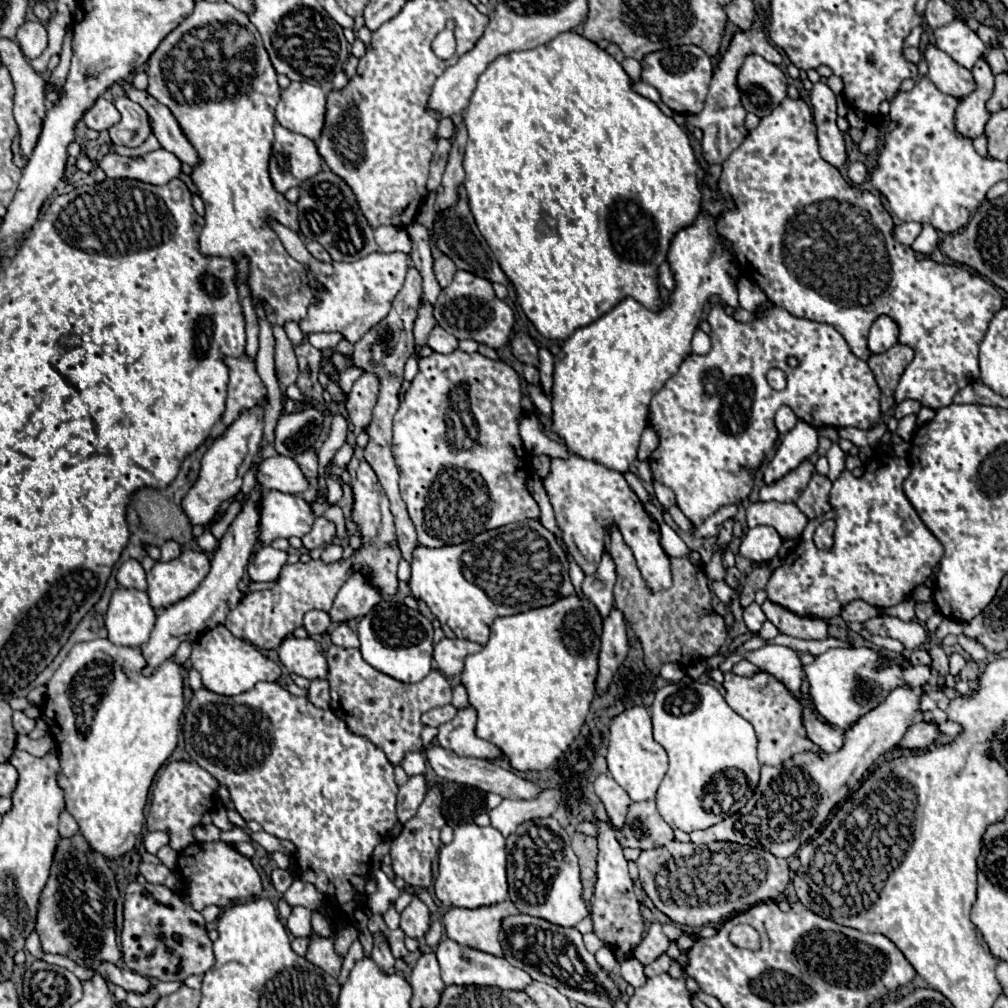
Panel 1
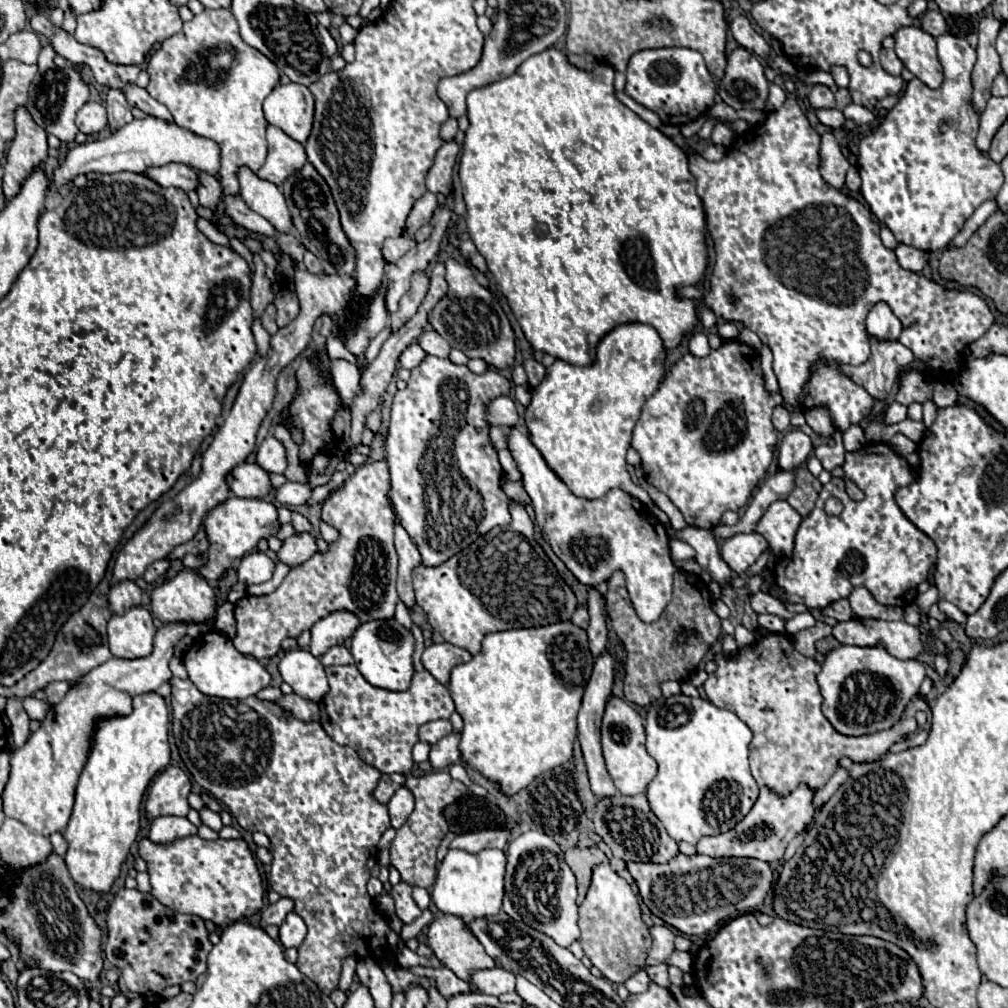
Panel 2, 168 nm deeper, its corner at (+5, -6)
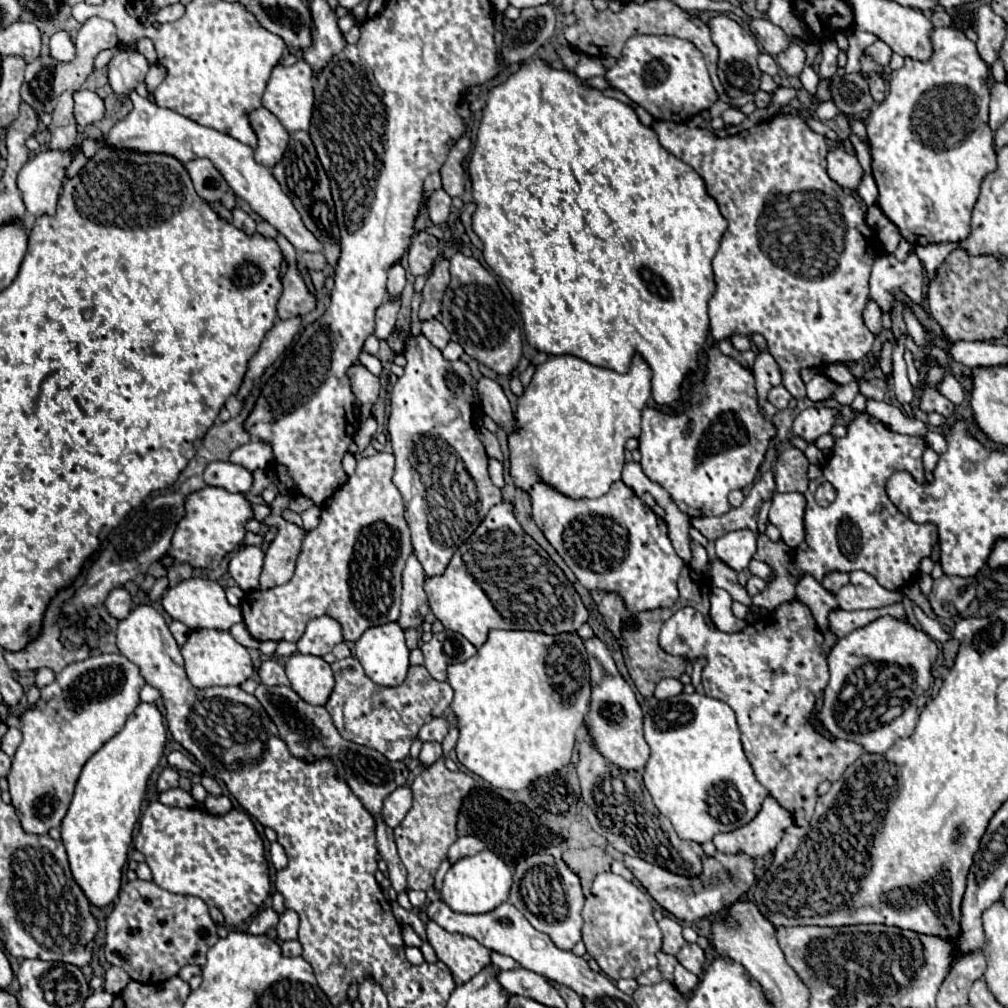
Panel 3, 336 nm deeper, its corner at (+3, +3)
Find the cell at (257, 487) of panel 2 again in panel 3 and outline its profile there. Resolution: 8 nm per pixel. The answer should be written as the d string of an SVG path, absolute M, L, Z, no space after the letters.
M213 461L205 467L203 481L205 485L221 487L229 493L247 493L253 483L253 475L241 465L233 465L229 461Z

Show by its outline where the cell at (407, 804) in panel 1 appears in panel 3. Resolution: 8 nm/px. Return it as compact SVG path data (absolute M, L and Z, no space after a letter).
M397 787L387 799L385 799L385 805L383 805L383 819L385 823L395 829L403 817L407 815L407 811L411 809L411 801L413 801L413 793L409 787Z

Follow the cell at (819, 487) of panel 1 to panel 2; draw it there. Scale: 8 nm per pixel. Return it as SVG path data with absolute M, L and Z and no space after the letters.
M801 466L795 470L797 474L797 480L795 480L795 490L791 492L791 496L787 498L787 502L801 514L801 516L807 516L813 508L815 508L815 502L819 498L819 492L821 492L821 482L807 470L807 466Z

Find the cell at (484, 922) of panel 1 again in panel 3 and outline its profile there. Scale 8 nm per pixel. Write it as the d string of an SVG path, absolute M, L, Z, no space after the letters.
M435 921L427 923L427 941L435 949L437 957L449 967L457 985L467 983L491 963L487 947L467 935L447 933Z

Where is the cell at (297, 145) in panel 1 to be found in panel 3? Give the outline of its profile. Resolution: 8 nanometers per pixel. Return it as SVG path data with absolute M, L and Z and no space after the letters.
M265 107L251 111L249 121L257 135L255 161L263 167L273 167L283 157L289 133L283 129L279 119L273 113L269 113Z

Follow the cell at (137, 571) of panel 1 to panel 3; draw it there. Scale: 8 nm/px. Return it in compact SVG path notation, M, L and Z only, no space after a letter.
M123 587L113 589L113 591L109 593L109 597L105 599L105 609L107 609L107 613L109 613L111 617L115 617L117 621L121 621L121 619L125 619L125 617L129 615L131 605L133 605L131 595L129 595Z

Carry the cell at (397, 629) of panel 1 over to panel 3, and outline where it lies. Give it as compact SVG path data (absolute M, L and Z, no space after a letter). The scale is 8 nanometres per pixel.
M387 623L381 627L367 629L361 635L361 639L355 643L355 655L373 683L381 687L397 687L405 681L405 675L409 669L409 649L405 645L403 629L397 623Z

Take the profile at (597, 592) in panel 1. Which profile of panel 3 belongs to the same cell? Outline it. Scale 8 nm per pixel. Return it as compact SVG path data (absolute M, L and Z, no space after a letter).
M587 639L585 649L591 667L591 701L589 711L585 715L589 735L593 737L599 753L613 765L627 771L641 771L649 759L649 745L643 739L643 713L637 703L637 697L629 683L617 671L615 661L601 639Z

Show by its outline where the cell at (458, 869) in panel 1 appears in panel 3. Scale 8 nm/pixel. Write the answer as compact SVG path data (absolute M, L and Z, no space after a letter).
M483 849L477 855L459 859L453 867L449 867L449 871L443 879L441 897L457 913L471 913L471 915L489 913L489 911L493 911L495 907L499 907L501 903L505 903L509 899L511 881L513 881L511 871L503 863L503 859L499 859L489 849Z

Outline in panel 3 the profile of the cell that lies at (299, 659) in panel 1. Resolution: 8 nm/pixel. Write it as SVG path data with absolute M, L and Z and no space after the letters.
M293 653L285 665L291 689L311 705L325 705L333 691L333 671L327 661L315 655Z

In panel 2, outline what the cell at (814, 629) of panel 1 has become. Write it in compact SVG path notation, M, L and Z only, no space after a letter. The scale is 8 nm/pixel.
M757 592L755 596L751 596L751 608L757 614L775 614L779 618L783 618L787 622L787 618L795 618L795 612L787 610L783 606L783 602L779 602L775 596L767 594L767 592Z

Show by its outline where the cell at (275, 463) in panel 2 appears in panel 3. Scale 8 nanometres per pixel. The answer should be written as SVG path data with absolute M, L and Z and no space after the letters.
M249 441L249 443L245 443L245 445L241 445L241 447L237 447L233 453L231 453L231 457L229 457L229 461L231 463L235 463L235 465L241 465L241 467L245 467L245 469L249 469L251 473L255 471L255 469L267 469L267 467L271 467L271 461L273 461L273 457L271 457L271 447L269 445L265 445L265 443L261 443L261 441Z

